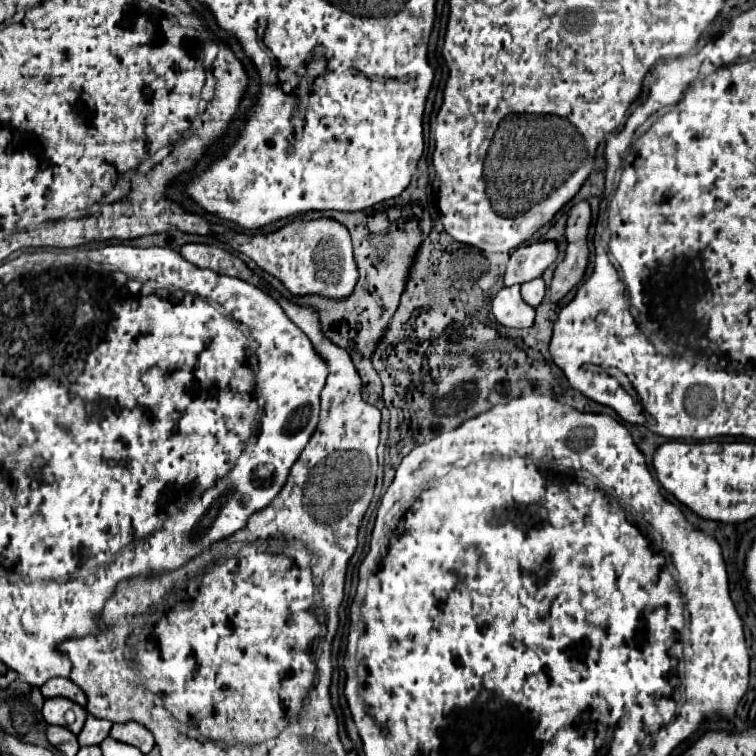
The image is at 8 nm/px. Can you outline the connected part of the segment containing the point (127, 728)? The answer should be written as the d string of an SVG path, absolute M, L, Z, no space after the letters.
M129 721L125 725L113 725L109 735L113 735L121 743L139 747L143 753L149 753L155 745L155 737L143 725L137 725L137 721Z

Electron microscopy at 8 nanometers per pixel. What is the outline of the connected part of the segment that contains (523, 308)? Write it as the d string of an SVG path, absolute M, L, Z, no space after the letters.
M519 285L503 287L503 289L495 295L495 299L493 299L491 305L493 305L493 315L495 315L495 319L497 319L501 325L505 325L505 327L521 329L521 327L533 325L535 309L521 299L521 295L519 295Z

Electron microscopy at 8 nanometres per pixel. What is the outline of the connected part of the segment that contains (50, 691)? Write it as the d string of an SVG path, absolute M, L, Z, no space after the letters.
M55 677L49 679L49 681L41 687L41 693L43 693L43 697L57 697L57 695L67 697L67 699L83 705L83 707L85 707L85 703L87 703L85 693L81 693L81 689L77 689L77 685L73 685L73 681L61 679L61 677L59 677L59 679L55 679Z

